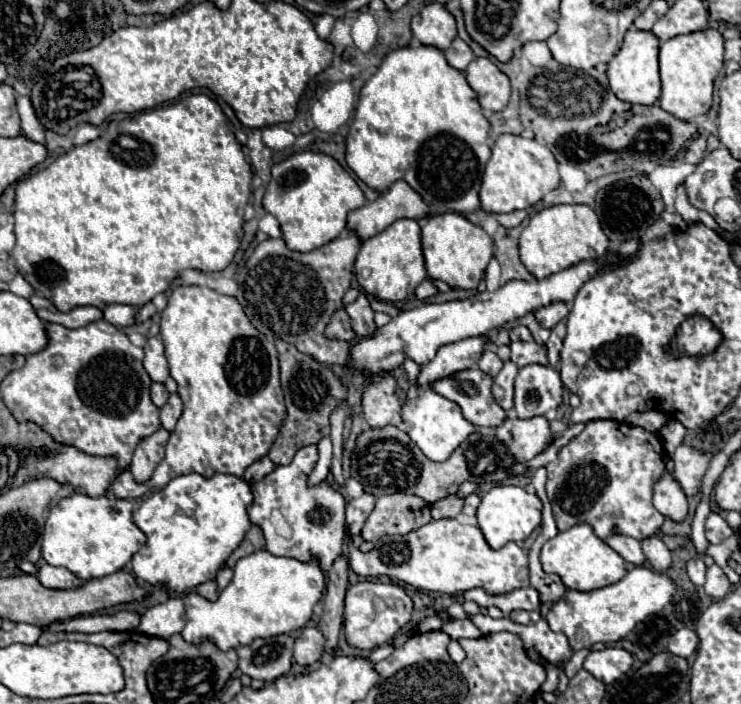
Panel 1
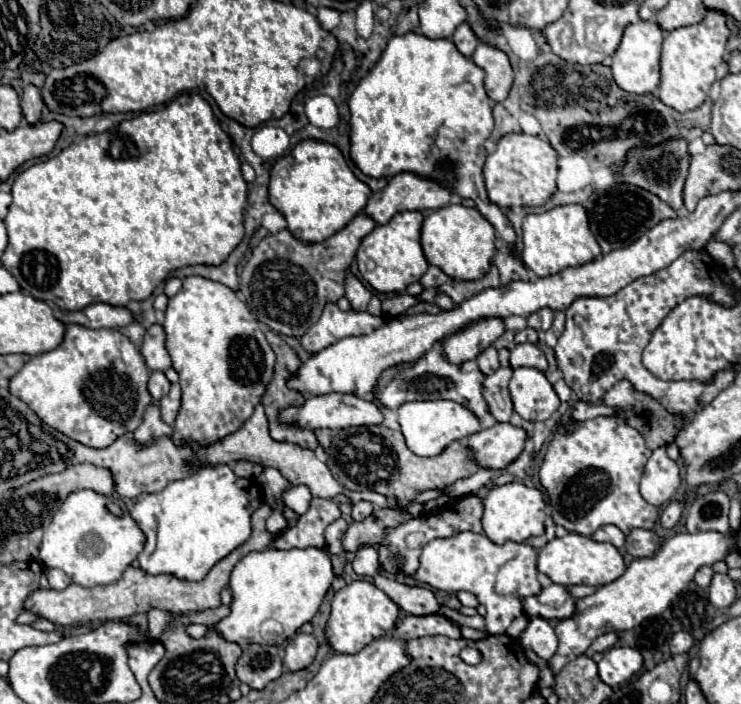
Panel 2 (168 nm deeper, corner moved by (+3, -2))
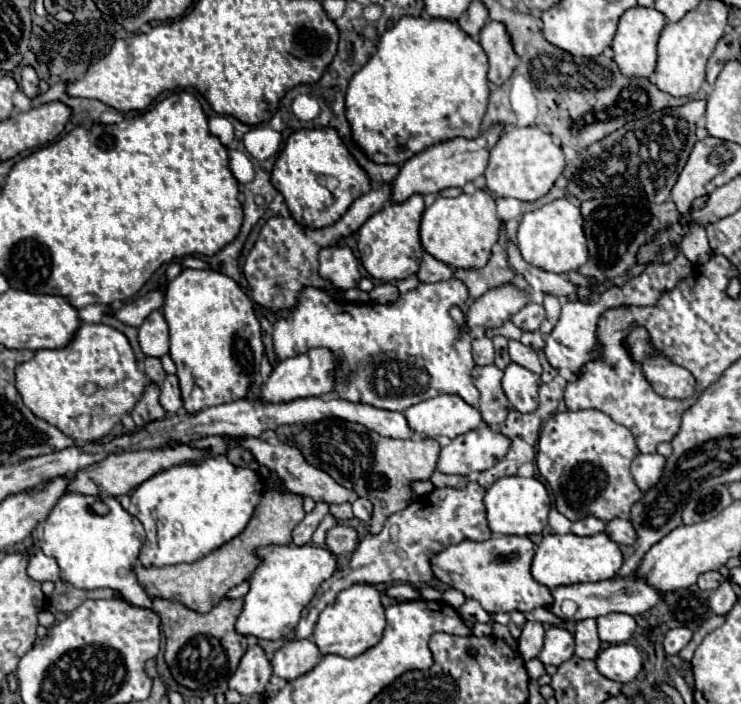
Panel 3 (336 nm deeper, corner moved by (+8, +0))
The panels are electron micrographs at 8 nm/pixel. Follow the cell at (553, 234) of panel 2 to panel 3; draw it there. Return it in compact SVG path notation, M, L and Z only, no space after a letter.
M555 199L549 205L543 205L537 211L525 213L519 223L517 245L523 259L539 269L549 273L569 273L581 267L587 261L587 241L583 233L583 217L579 207L569 203L569 199Z

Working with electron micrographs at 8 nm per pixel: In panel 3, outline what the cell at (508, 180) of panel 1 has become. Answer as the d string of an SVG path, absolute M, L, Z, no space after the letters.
M513 127L507 129L497 145L491 149L489 165L485 169L487 189L495 197L513 197L519 201L537 201L547 195L555 179L563 173L565 159L561 147L557 147L547 133L539 127Z

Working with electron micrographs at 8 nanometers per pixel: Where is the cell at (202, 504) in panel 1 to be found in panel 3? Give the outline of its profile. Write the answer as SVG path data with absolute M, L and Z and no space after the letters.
M225 455L207 459L201 465L183 463L157 473L135 489L127 509L143 523L147 533L139 561L145 567L167 567L199 561L247 527L263 491L265 481L259 473L233 467Z

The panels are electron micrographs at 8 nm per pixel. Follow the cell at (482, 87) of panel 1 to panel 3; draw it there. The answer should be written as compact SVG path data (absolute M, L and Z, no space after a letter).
M489 21L479 33L479 45L483 47L489 59L487 79L491 85L503 85L513 69L519 65L519 57L515 55L509 35L505 33L505 25L497 21Z

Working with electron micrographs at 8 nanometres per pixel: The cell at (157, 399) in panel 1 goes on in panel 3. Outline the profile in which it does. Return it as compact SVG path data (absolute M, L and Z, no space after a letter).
M145 357L145 361L143 361L143 367L145 367L145 375L149 377L149 381L151 381L151 383L155 383L155 385L161 385L161 381L165 381L167 373L163 371L163 367L161 367L161 361L159 361L157 357Z

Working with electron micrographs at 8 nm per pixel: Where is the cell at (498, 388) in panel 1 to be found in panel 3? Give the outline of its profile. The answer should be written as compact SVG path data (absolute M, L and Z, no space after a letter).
M495 365L473 369L473 385L481 393L479 411L481 411L483 421L489 425L501 425L511 409L501 389L501 377L503 377L503 371Z

